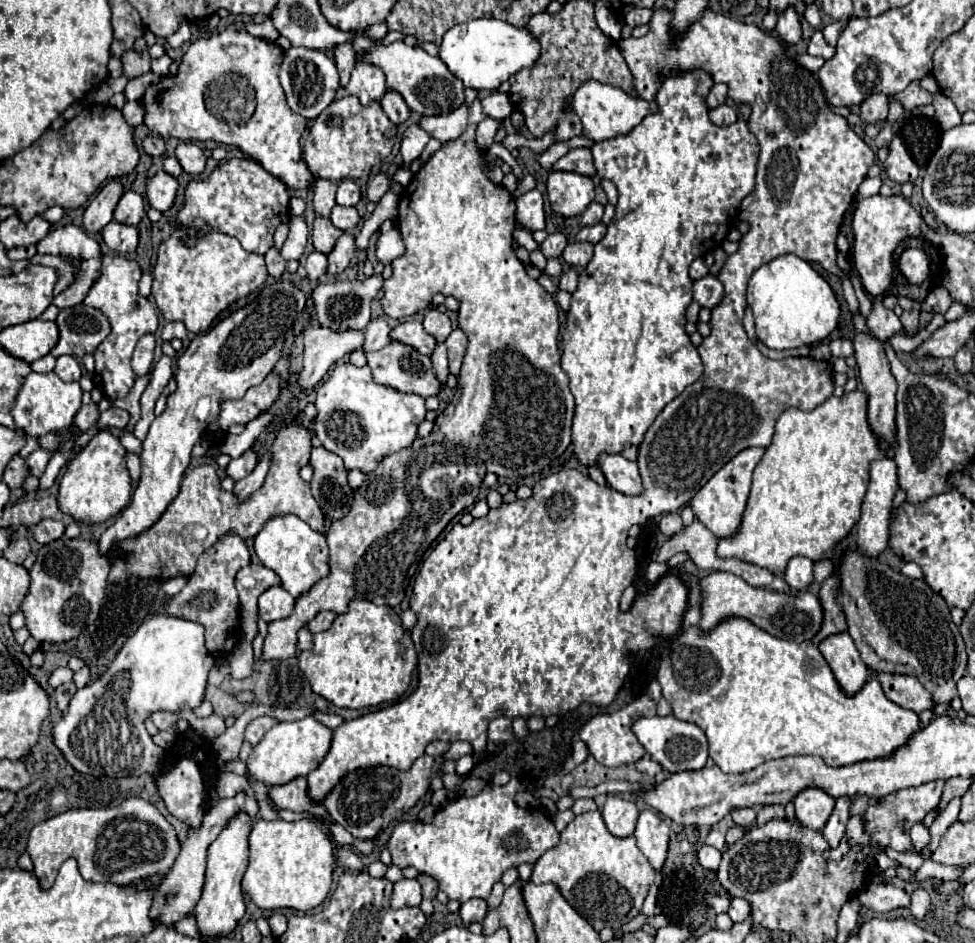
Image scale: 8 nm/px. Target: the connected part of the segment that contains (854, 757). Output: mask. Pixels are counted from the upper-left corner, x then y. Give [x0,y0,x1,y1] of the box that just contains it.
[657,618,921,774]

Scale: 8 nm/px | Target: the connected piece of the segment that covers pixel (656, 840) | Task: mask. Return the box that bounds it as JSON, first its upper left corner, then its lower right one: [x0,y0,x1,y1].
[633,810,671,872]

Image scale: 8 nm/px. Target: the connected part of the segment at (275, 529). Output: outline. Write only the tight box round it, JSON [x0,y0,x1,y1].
[255,516,329,598]

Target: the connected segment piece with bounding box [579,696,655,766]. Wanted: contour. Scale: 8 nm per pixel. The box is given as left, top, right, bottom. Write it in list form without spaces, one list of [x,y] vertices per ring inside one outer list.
[[[643,696],[643,702],[637,700],[637,702],[631,702],[623,708],[619,708],[617,712],[611,712],[611,714],[597,714],[593,716],[579,732],[579,738],[587,744],[589,752],[595,756],[597,762],[601,764],[607,764],[607,766],[623,766],[623,764],[633,764],[637,762],[643,754],[645,754],[645,748],[639,744],[639,740],[635,738],[635,734],[631,732],[631,722],[637,718],[637,716],[645,716],[645,710],[647,708],[655,708],[655,702],[647,696]]]

